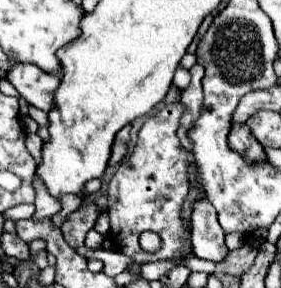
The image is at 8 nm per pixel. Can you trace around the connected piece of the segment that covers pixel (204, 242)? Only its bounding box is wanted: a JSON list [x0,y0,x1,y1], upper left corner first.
[192,196,228,262]

